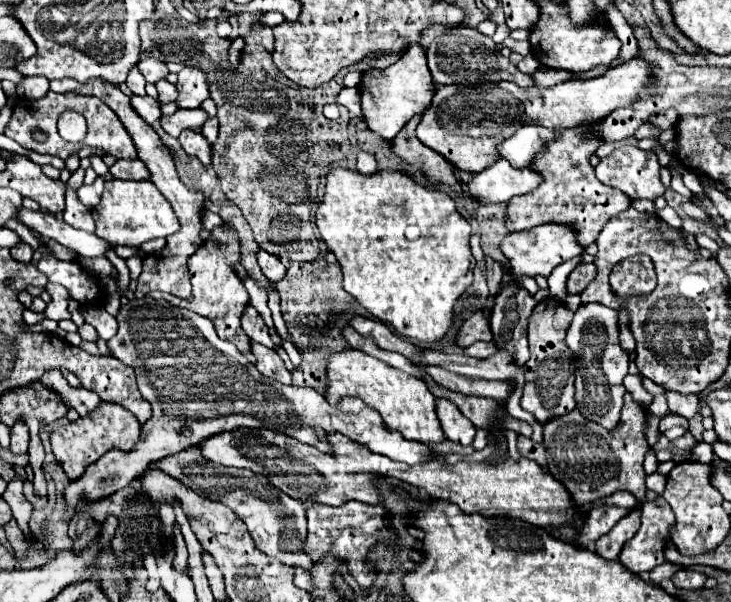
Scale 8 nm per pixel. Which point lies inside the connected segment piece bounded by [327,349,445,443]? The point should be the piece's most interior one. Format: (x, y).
(406, 405)

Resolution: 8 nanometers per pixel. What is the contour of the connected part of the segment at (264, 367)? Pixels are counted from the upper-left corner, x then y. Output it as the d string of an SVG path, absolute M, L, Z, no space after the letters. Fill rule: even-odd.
M251 343L251 351L253 351L253 355L257 357L257 365L255 365L255 367L257 367L265 377L275 379L275 381L279 381L279 383L291 385L291 373L285 369L281 357L279 357L275 351L263 347L261 343Z

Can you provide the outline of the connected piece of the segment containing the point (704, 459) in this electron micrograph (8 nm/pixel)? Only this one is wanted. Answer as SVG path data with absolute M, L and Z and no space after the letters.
M699 443L691 455L693 461L699 461L699 463L713 463L713 449L711 445L707 443Z

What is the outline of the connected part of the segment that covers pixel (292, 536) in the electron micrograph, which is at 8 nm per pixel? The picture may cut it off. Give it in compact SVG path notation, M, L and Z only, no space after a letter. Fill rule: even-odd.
M195 447L183 453L169 455L163 461L155 461L147 469L161 469L171 477L175 477L177 481L183 481L185 485L195 489L199 495L207 495L209 499L227 505L247 525L251 537L255 539L255 545L267 557L275 557L285 565L303 567L305 571L311 569L313 561L303 551L303 543L307 537L307 519L305 519L303 503L295 501L293 497L277 489L273 483L265 481L265 477L257 477L255 473L245 469L233 469L233 467L211 463Z

